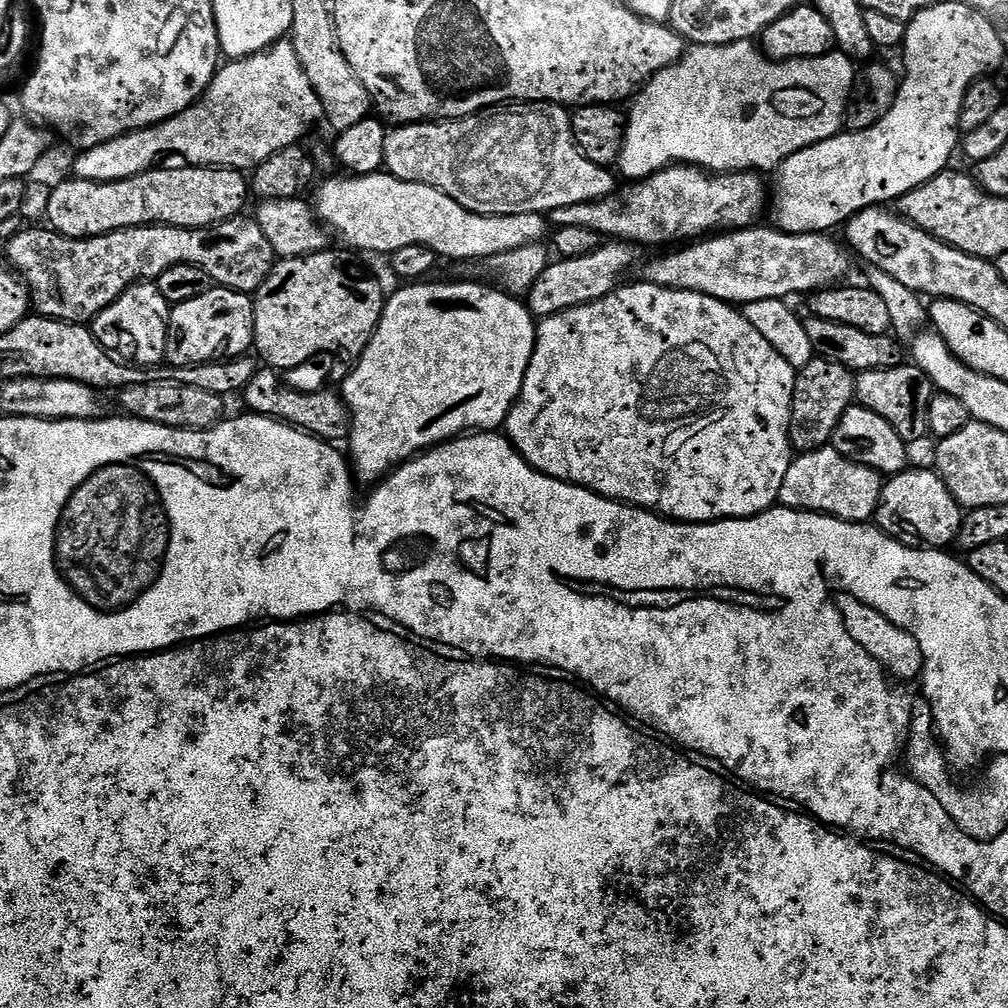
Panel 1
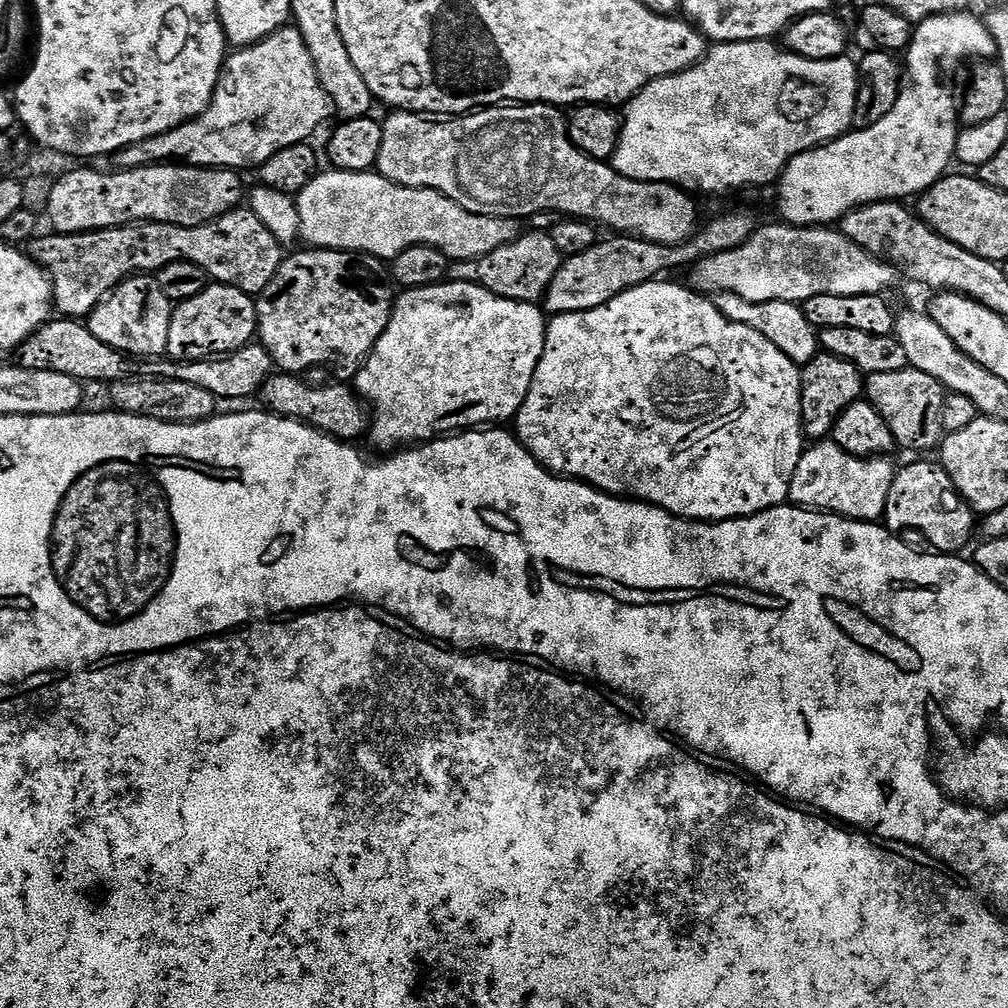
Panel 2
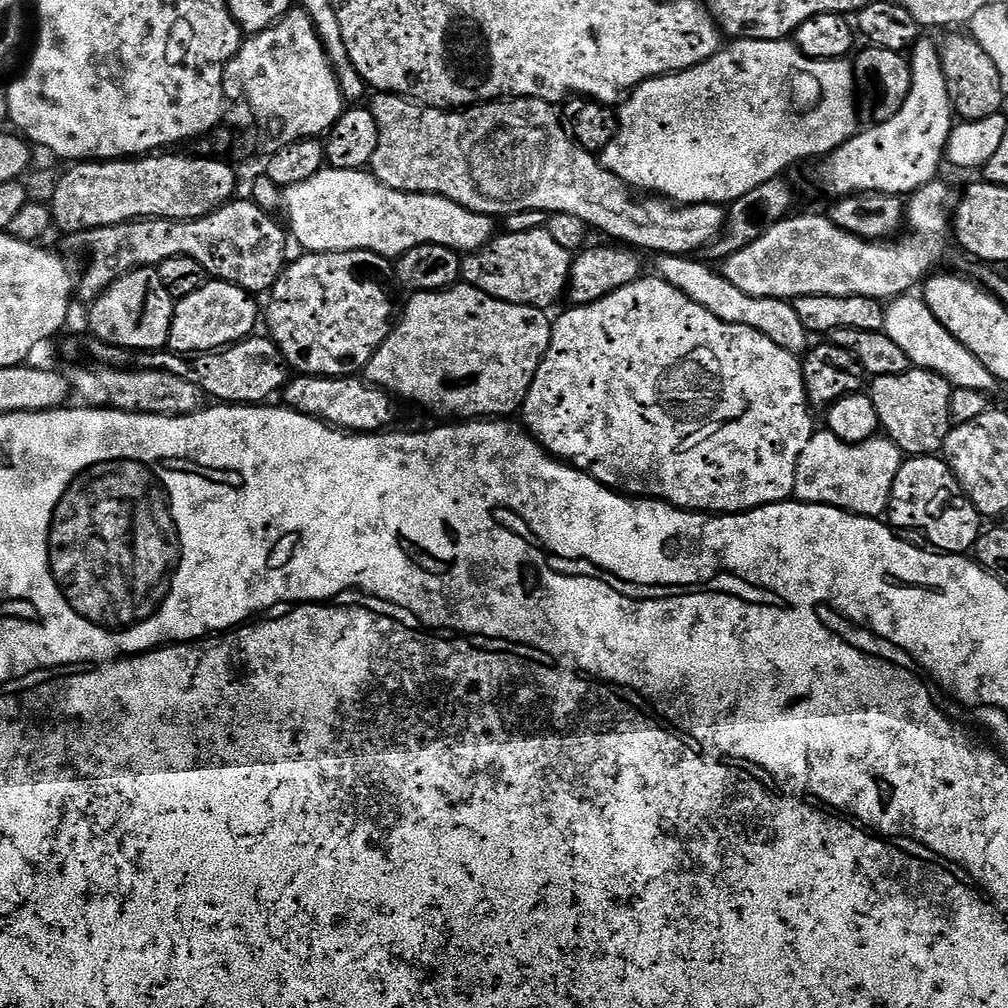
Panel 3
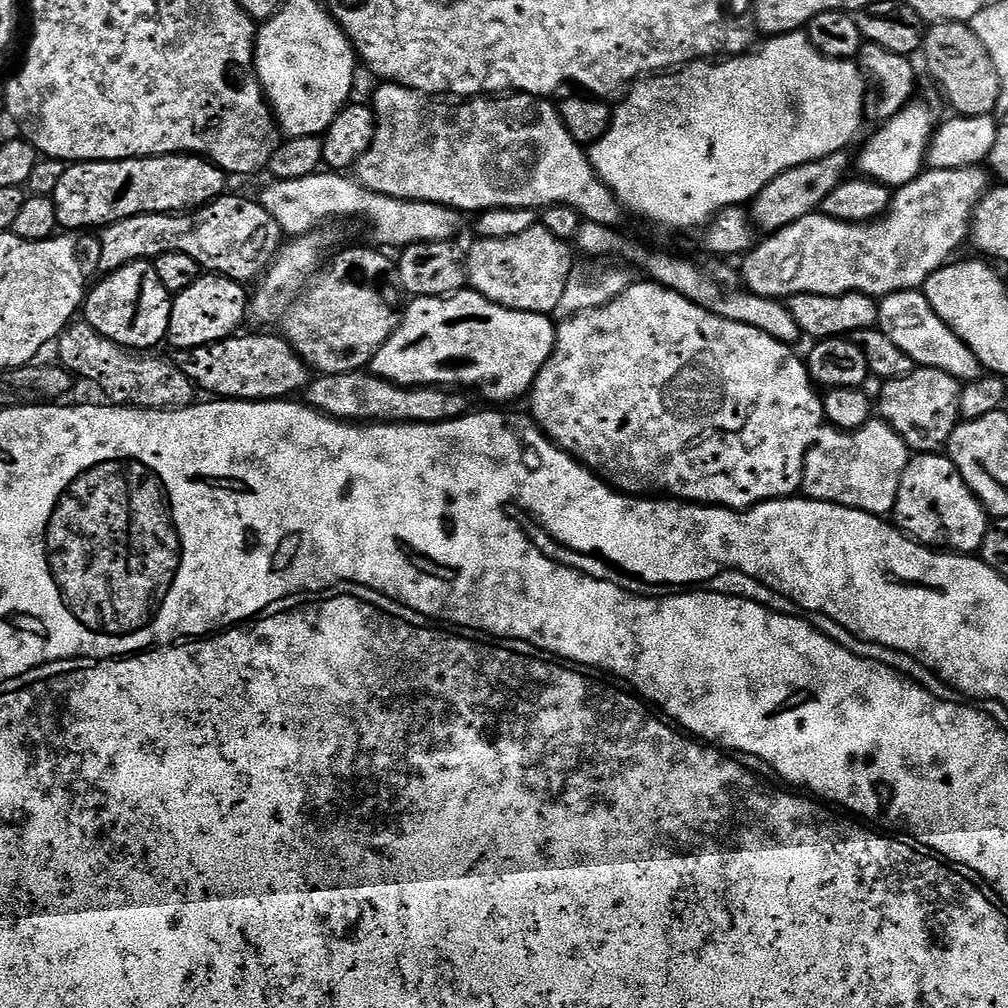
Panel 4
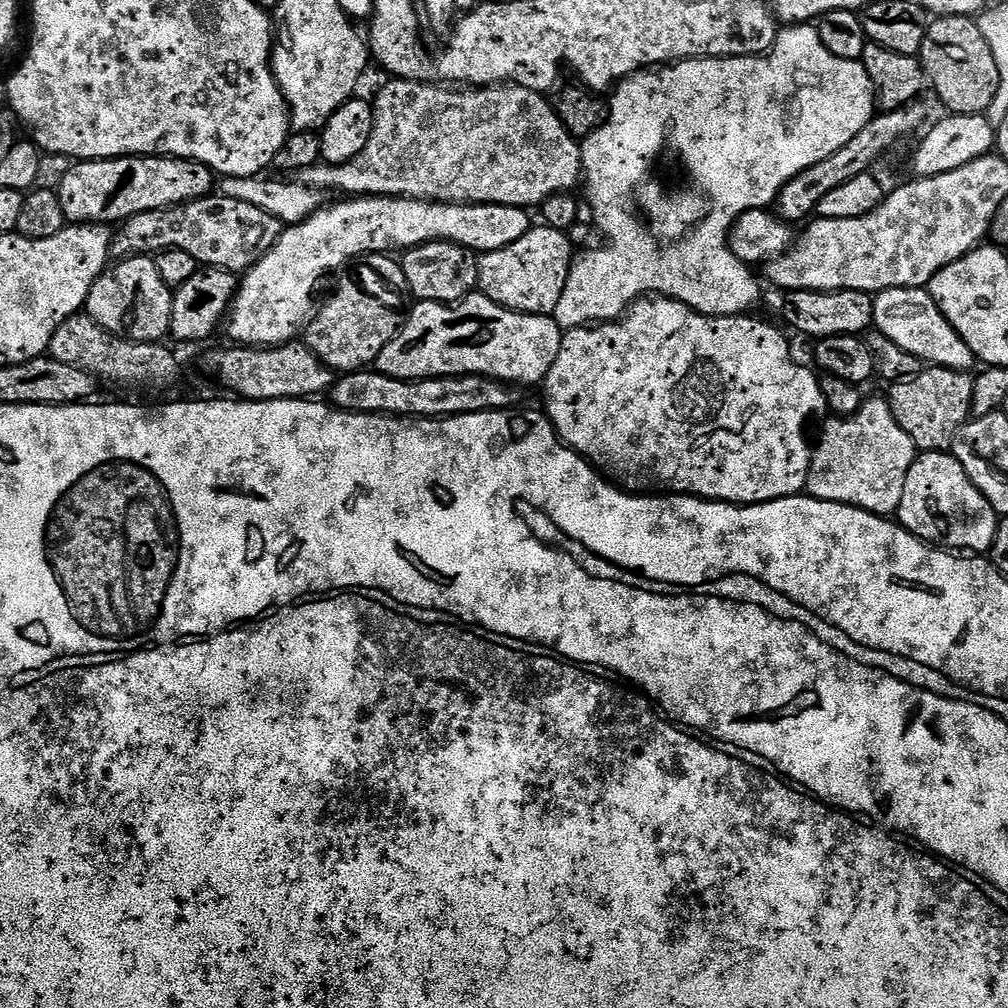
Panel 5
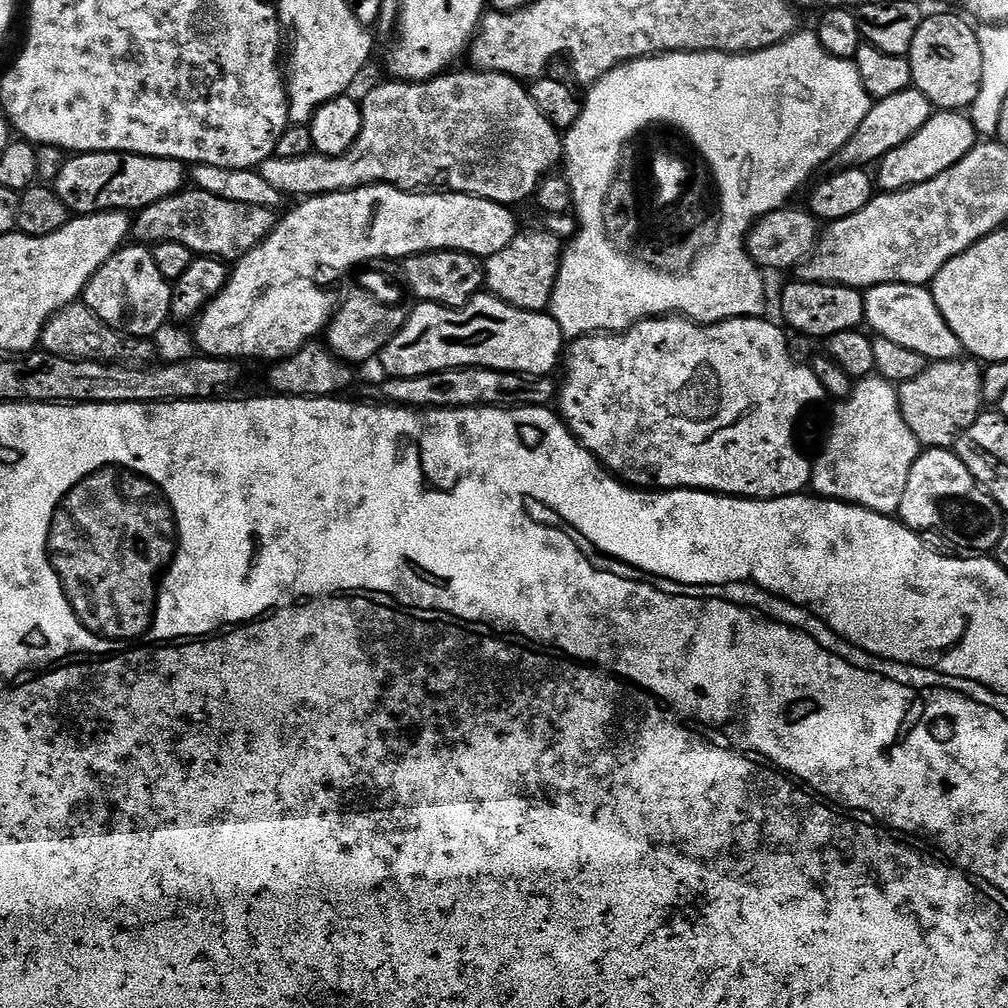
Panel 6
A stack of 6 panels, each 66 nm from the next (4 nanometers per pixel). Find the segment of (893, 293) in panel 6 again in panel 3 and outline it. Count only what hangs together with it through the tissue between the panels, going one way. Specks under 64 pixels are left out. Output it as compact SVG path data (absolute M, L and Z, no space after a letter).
M905 294L895 297L887 305L882 330L887 336L894 338L894 342L898 342L902 350L906 350L909 361L915 367L945 376L953 388L995 393L994 390L998 387L996 376L990 374L990 370L986 370L986 366L982 366L982 362L978 362L978 358L974 358L974 354L970 354L970 350L966 350L962 342L953 338L946 326L942 326L938 318L934 318L934 314L930 314L919 295Z

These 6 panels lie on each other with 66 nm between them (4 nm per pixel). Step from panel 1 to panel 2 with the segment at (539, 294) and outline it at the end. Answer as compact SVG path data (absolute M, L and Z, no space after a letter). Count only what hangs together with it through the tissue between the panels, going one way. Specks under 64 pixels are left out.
M736 208L725 216L714 217L707 224L708 221L681 244L646 242L639 236L623 234L609 235L609 240L597 239L590 250L582 250L582 254L574 254L563 261L543 296L543 311L553 317L594 310L594 306L606 306L610 298L618 298L618 294L626 290L649 284L651 280L668 274L664 272L672 272L675 268L687 269L702 258L737 248L749 240L758 227L755 214L748 208Z

